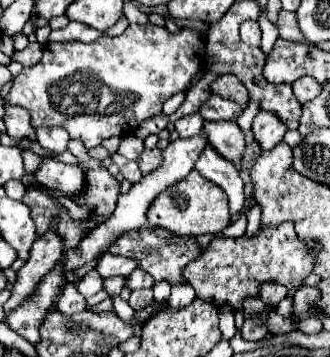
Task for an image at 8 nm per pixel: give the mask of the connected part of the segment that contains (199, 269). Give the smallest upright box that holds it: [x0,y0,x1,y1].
[183,223,313,309]

